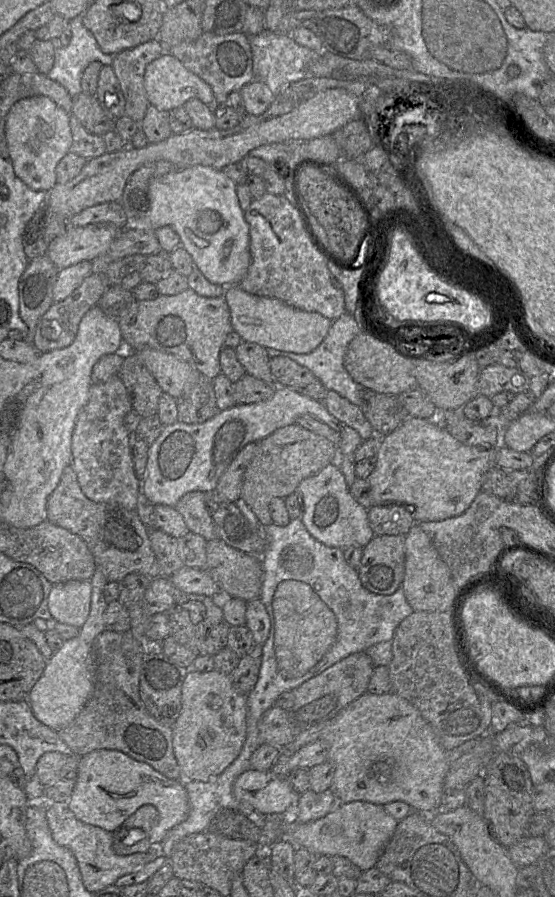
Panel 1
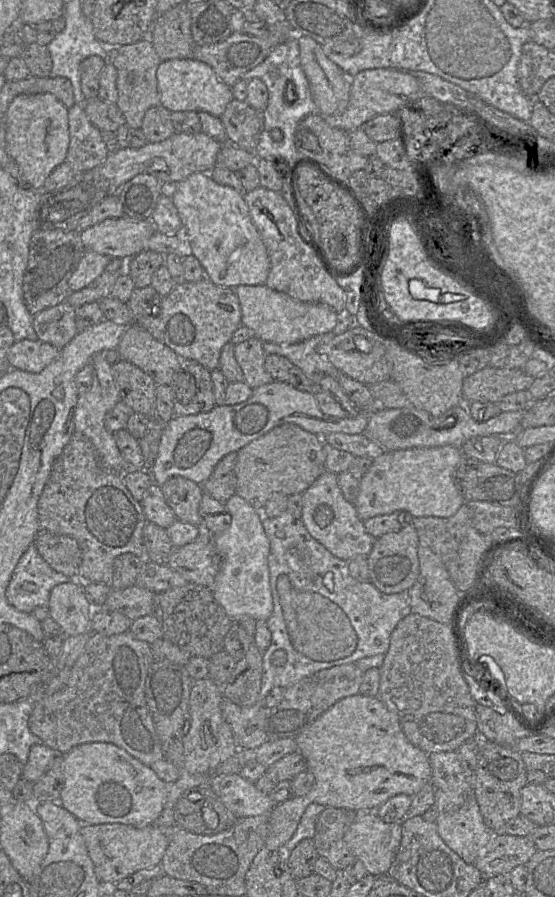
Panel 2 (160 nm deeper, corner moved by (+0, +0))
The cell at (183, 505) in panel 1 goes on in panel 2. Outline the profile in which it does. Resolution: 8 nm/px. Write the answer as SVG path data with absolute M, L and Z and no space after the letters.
M175 476L169 478L160 488L177 520L201 527L199 504L204 491L200 484Z

